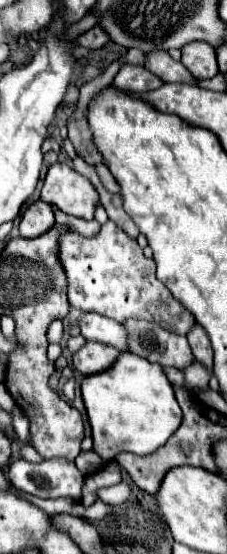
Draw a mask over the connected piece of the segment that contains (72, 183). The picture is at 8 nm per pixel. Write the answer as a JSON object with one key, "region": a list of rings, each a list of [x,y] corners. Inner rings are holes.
{"region":[[[55,162],[49,168],[41,190],[41,200],[57,206],[69,216],[83,220],[91,220],[95,206],[99,204],[97,190],[91,186],[91,182],[65,162]]]}

